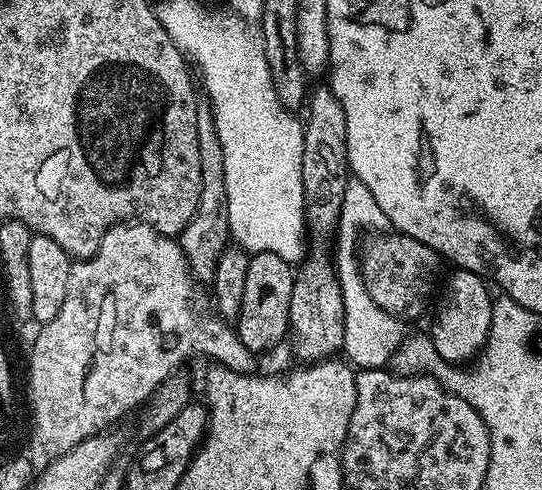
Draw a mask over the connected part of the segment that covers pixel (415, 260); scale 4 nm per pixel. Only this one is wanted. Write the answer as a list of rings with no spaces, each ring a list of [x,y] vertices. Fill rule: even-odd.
[[[389,232],[370,238],[373,239],[366,246],[364,243],[360,247],[359,269],[371,300],[379,304],[383,312],[402,320],[417,318],[425,309],[428,311],[434,297],[433,285],[437,282],[439,256],[427,248],[427,244],[419,244],[419,240],[411,240],[411,236],[406,234]]]

